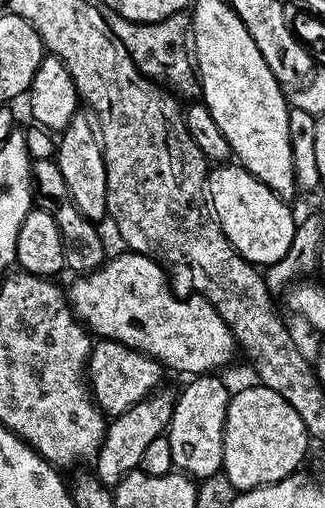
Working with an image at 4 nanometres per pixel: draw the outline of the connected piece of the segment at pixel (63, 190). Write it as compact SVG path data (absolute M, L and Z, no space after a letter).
M54 158L33 159L30 177L34 180L34 201L37 209L48 212L52 220L56 220L56 226L62 233L65 269L75 270L73 273L78 276L97 270L108 258L106 242L98 231L99 227L89 222L80 212L80 208L76 208L76 200L72 200L72 192L68 192L68 183L64 181L57 161Z

